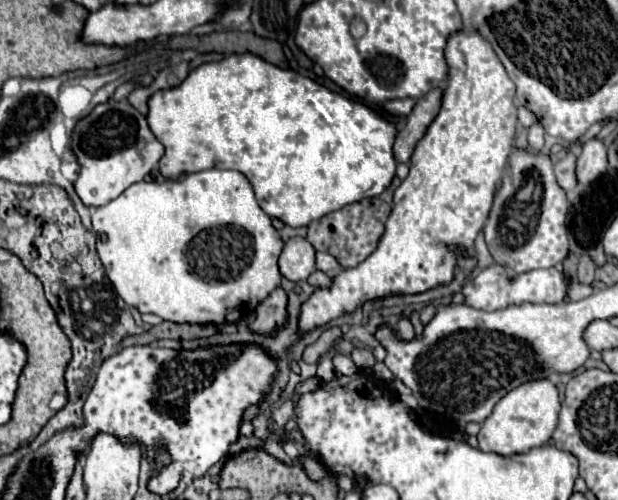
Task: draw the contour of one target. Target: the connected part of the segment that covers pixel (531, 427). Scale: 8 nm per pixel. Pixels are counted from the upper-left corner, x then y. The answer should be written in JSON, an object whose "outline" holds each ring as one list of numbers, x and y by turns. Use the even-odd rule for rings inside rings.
{"outline":[[534,379,524,385,518,385,494,405,492,415,482,423,482,431,478,433,480,449,494,451,500,455,512,455,540,447,552,437,552,431,558,423,558,411,558,389,550,379]]}

